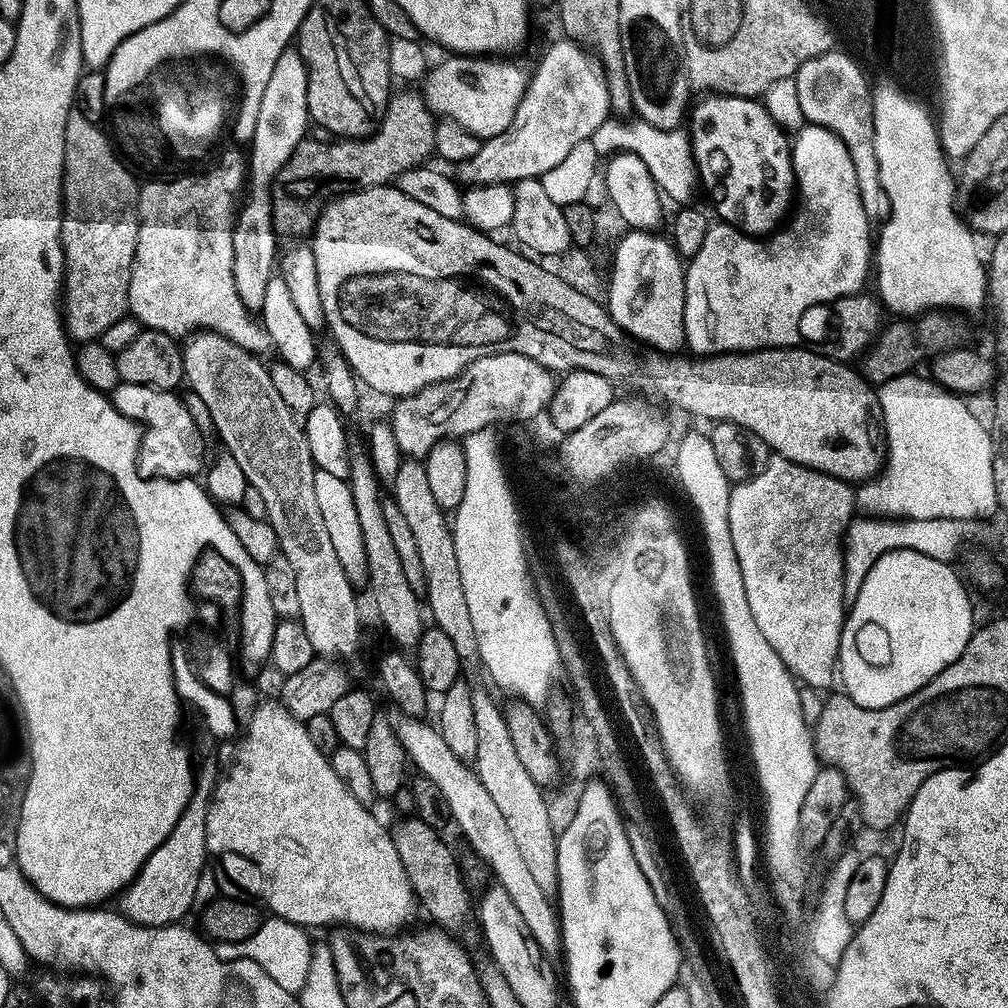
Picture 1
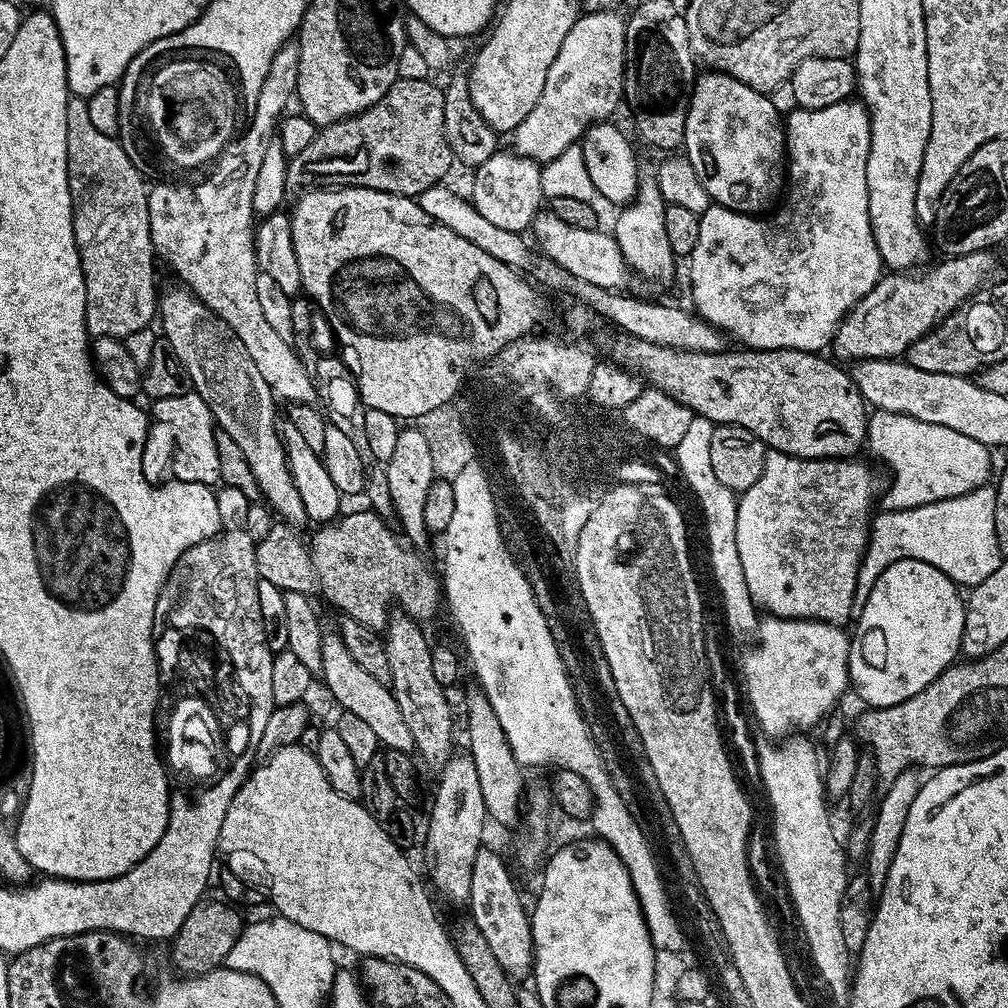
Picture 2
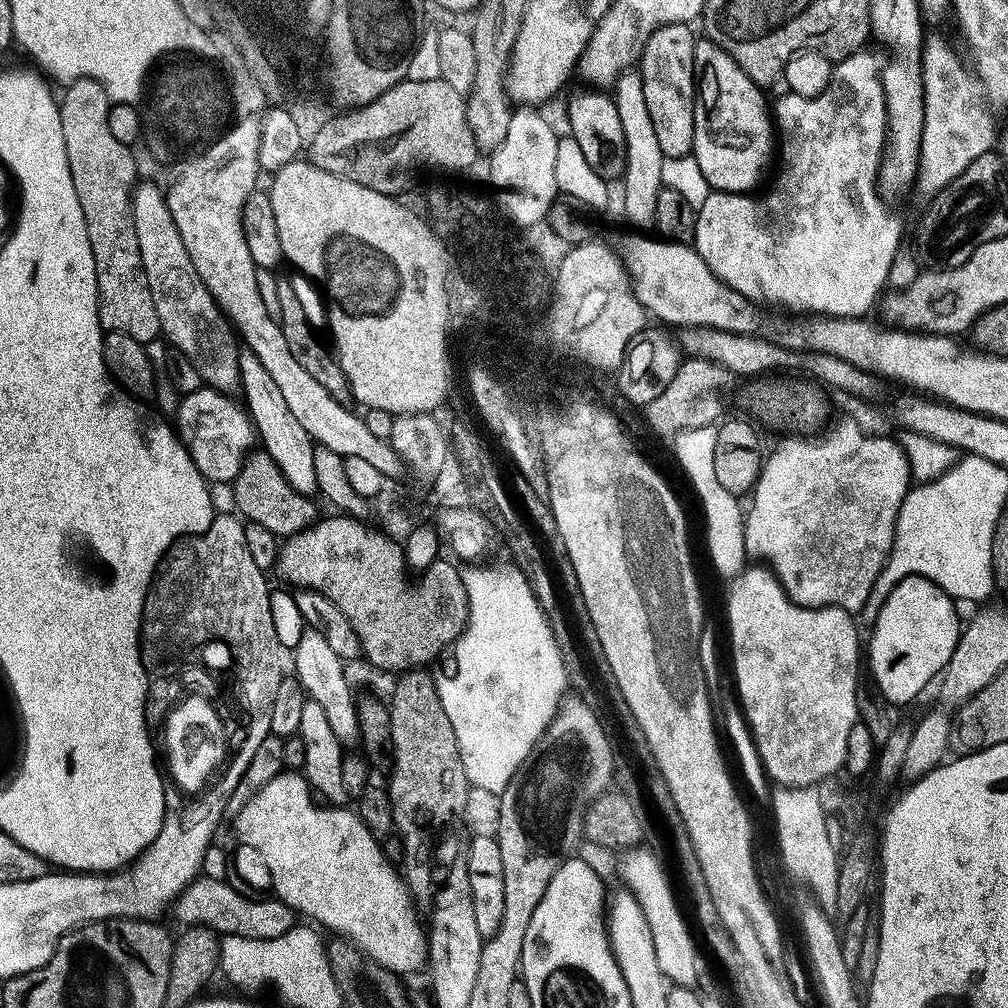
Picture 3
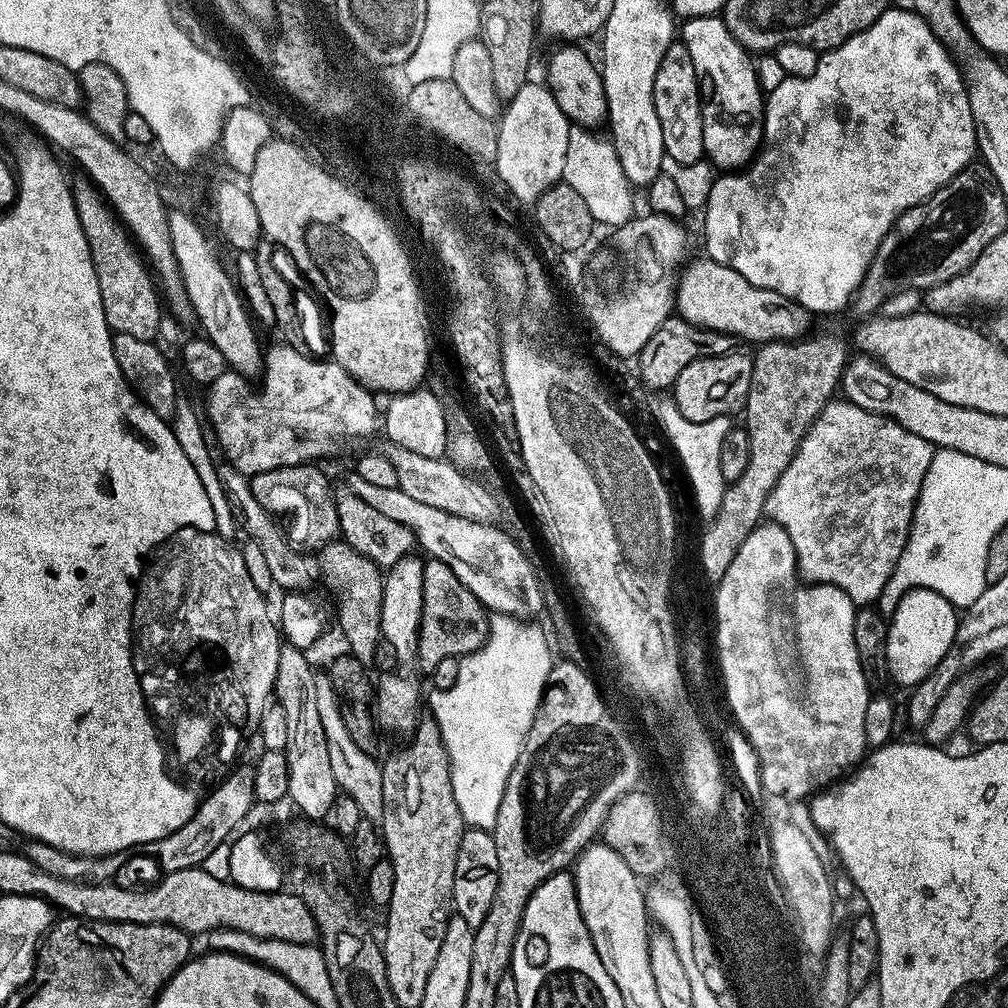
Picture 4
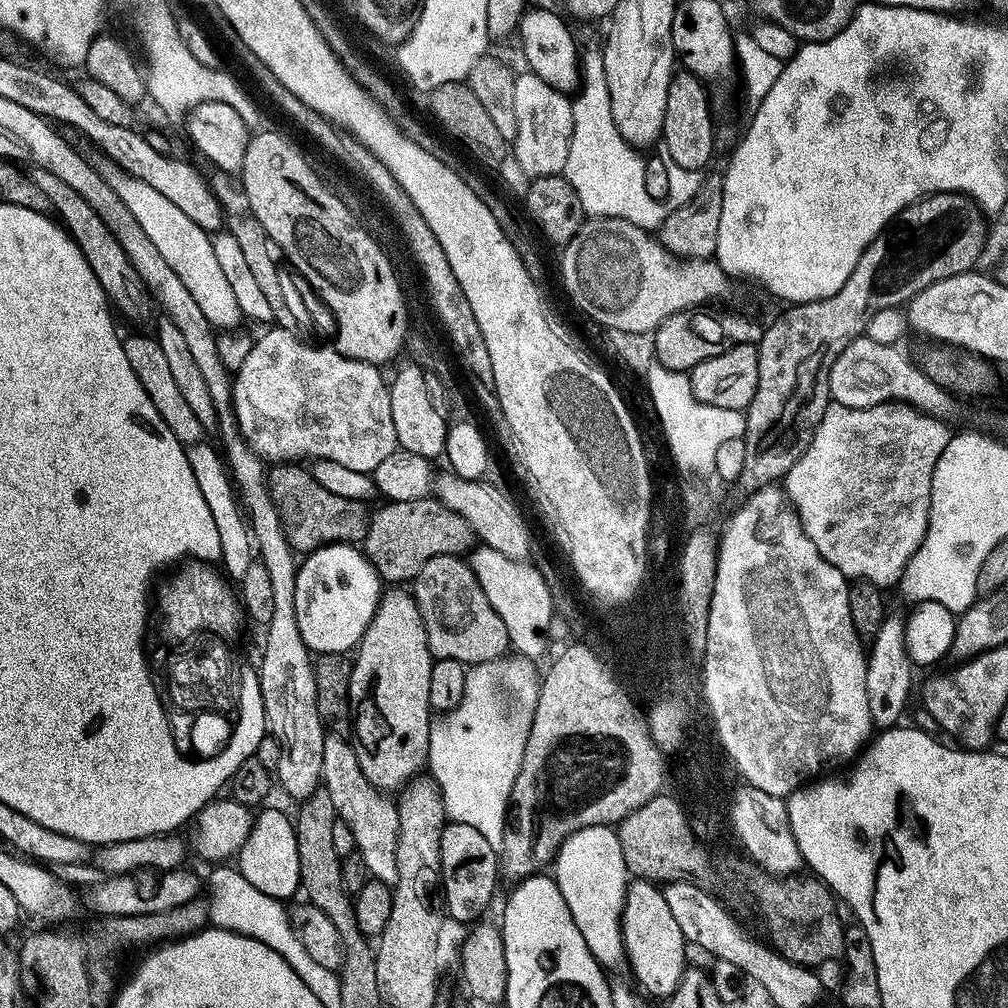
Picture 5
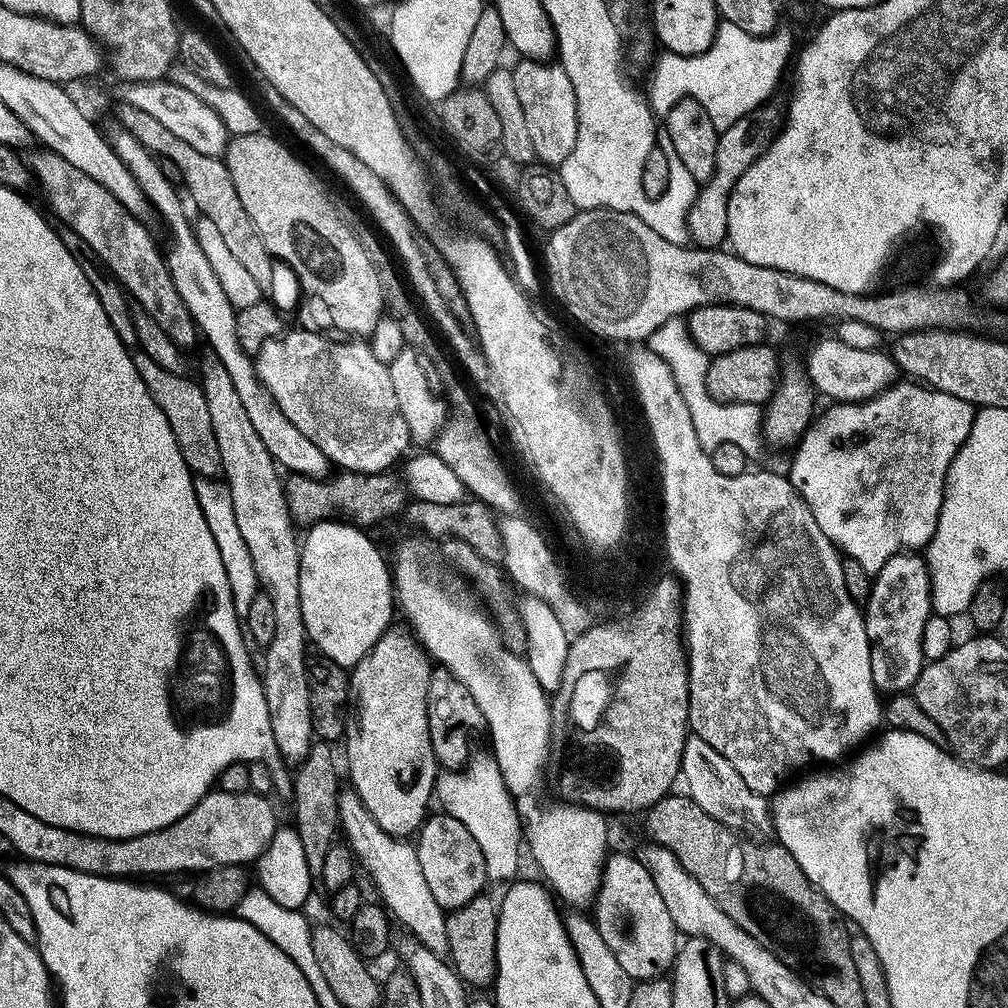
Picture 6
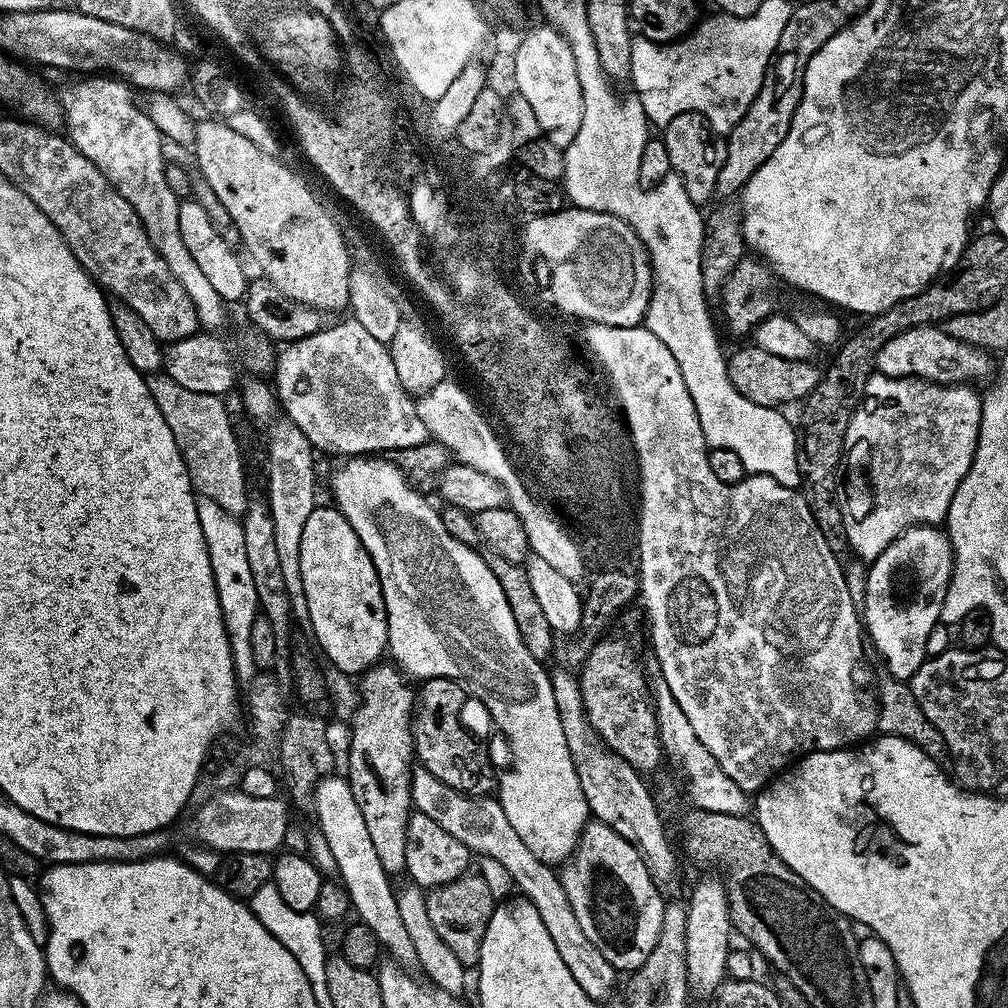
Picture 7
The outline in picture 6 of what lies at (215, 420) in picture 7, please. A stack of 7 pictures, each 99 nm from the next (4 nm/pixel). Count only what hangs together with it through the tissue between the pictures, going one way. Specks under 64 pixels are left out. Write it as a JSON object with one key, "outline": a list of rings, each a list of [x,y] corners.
{"outline":[[[143,354],[137,355],[135,362],[136,373],[142,378],[142,382],[146,382],[148,393],[154,397],[156,404],[163,410],[170,422],[172,433],[176,435],[180,453],[184,461],[188,464],[188,469],[200,478],[219,477],[221,475],[220,451],[218,450],[218,442],[216,441],[216,435],[210,422],[210,410],[204,397],[203,387],[199,383],[191,384],[188,381],[189,377],[187,375],[175,376],[166,370],[162,370],[162,366],[158,366],[158,362],[154,362],[154,358],[150,358],[149,356]]]}

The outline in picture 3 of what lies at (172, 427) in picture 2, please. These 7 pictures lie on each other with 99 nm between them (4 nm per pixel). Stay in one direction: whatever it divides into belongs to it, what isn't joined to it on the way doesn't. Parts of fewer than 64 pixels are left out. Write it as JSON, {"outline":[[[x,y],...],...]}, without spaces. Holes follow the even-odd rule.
{"outline":[[[199,387],[185,393],[179,401],[176,413],[178,435],[205,481],[227,485],[236,479],[244,457],[255,447],[255,427],[243,405],[230,399],[233,397],[211,387]],[[204,460],[218,460],[218,468],[206,468]]]}

